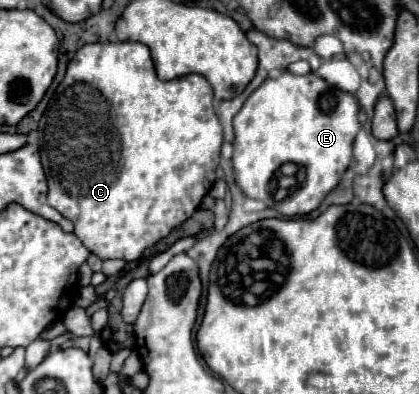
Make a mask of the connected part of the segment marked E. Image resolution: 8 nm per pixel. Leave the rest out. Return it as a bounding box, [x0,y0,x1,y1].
[232,72,360,216]

